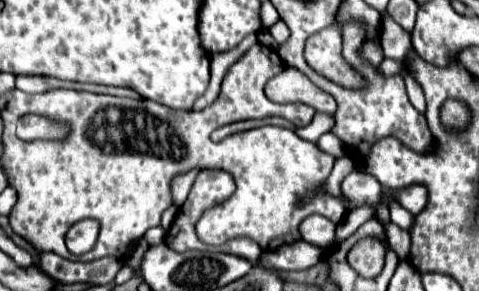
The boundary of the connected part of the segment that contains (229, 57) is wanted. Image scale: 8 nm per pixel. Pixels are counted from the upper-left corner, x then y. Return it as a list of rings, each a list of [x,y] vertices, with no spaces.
[[[246,36],[236,48],[212,56],[212,60],[210,60],[210,86],[208,86],[206,94],[202,94],[202,98],[198,98],[198,102],[194,102],[194,110],[202,110],[202,108],[210,106],[218,98],[226,72],[230,70],[230,66],[234,62],[238,62],[238,58],[242,54],[246,54],[246,50],[250,50],[250,46],[254,46],[254,42],[258,42],[256,36]]]

